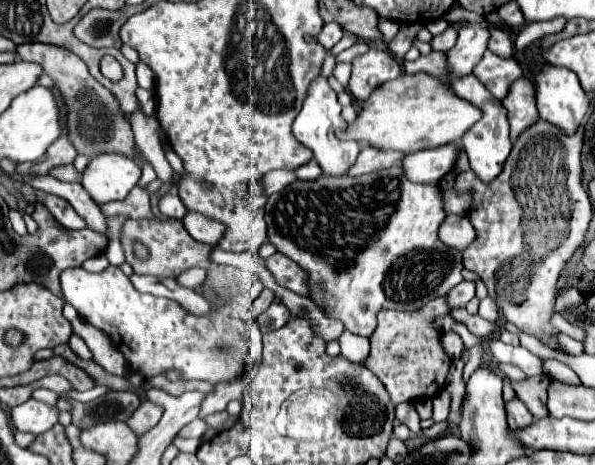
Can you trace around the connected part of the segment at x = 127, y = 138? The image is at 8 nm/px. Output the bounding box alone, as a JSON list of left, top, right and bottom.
[17,42,139,160]

